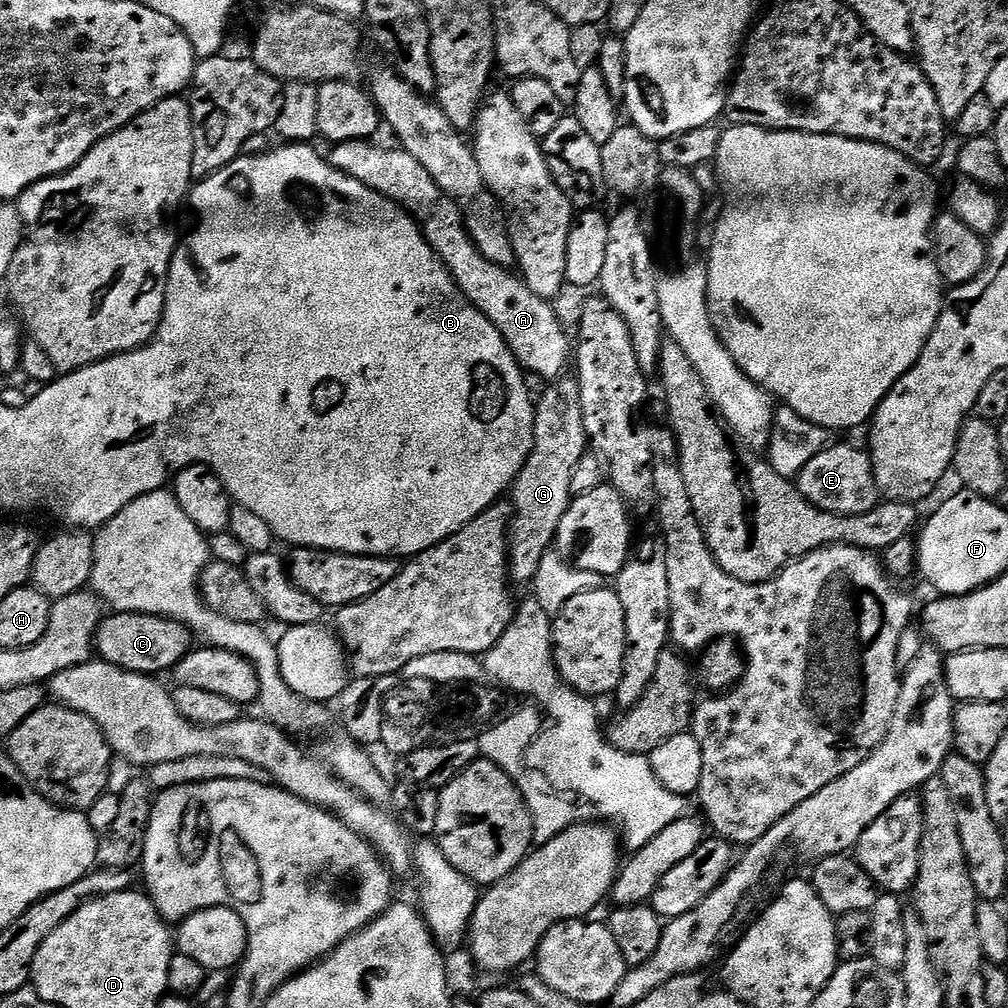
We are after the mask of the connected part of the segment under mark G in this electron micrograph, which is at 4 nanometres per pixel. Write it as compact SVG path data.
M561 378L554 386L548 386L544 397L539 397L534 426L532 453L524 468L516 475L510 497L510 576L513 581L535 581L542 558L553 547L556 531L572 503L572 479L574 470L582 462L590 445L582 418L579 379Z

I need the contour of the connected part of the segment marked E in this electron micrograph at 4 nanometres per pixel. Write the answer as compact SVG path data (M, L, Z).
M832 442L829 443L827 448L816 454L802 468L794 481L796 488L802 494L802 498L806 498L806 502L818 506L818 510L826 510L843 516L857 516L874 510L874 506L881 503L882 500L880 487L874 476L871 455L863 447L861 448L855 448L852 444L836 444L836 442Z

